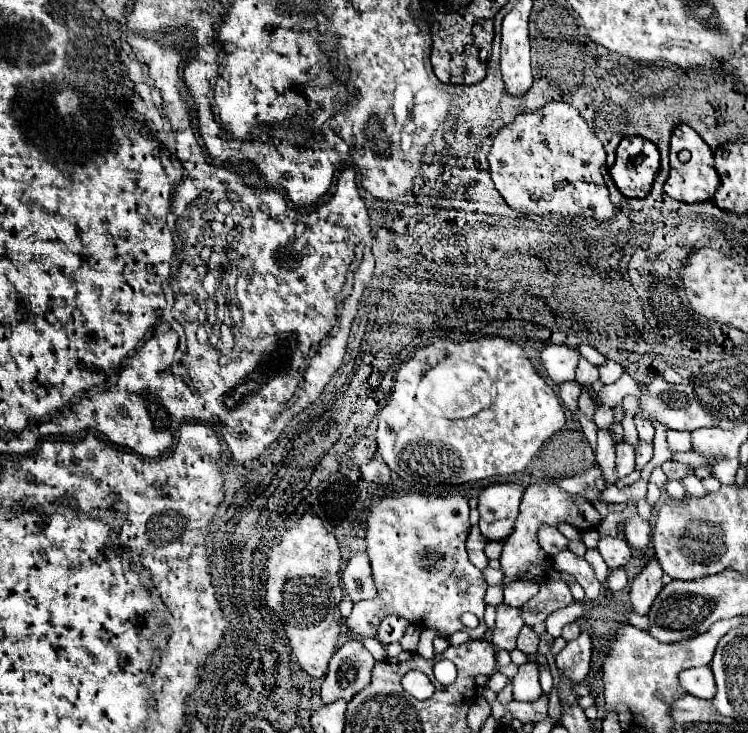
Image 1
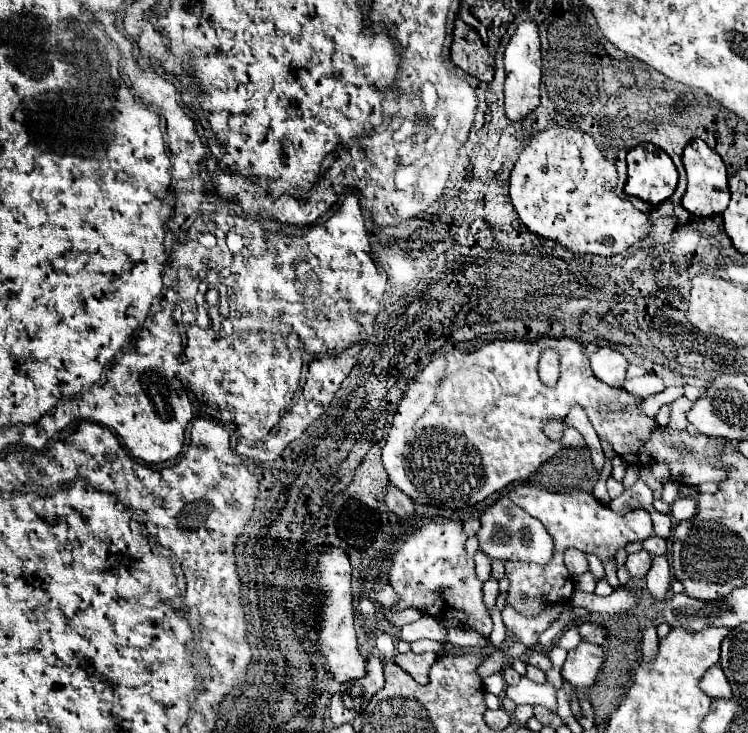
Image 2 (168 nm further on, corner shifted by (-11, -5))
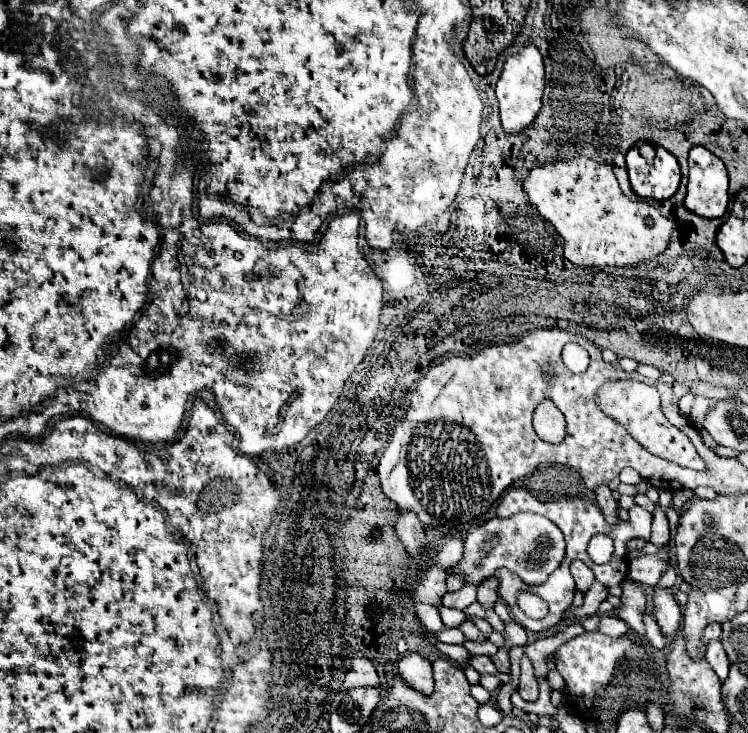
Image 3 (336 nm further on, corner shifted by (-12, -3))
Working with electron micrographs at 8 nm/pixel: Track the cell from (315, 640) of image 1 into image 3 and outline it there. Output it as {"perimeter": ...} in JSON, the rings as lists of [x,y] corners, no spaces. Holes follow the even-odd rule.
{"perimeter":[[[356,653],[356,657],[352,657],[352,663],[348,667],[348,679],[344,679],[344,691],[352,687],[378,687],[378,685],[380,679],[374,663],[362,653]]]}

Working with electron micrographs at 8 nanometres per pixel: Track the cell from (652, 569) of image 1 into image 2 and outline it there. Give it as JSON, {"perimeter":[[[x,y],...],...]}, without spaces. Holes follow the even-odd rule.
{"perimeter":[[[647,627],[645,633],[643,633],[643,661],[653,661],[655,659],[655,651],[657,651],[657,633],[655,633],[655,627]]]}

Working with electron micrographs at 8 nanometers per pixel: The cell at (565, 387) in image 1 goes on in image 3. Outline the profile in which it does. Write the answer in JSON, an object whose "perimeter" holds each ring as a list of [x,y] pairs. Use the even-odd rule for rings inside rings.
{"perimeter":[[[600,485],[598,489],[596,489],[596,503],[602,507],[602,511],[604,511],[604,517],[608,517],[608,521],[612,523],[612,521],[618,521],[618,503],[616,503],[616,499],[612,497],[612,491],[608,489],[608,485]]]}

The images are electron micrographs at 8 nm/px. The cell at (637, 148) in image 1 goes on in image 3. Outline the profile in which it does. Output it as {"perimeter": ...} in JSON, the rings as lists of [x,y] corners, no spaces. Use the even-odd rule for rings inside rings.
{"perimeter":[[[636,143],[626,155],[626,165],[630,175],[630,185],[636,195],[664,201],[678,191],[680,167],[670,151],[666,151],[664,147],[654,147],[654,149],[656,149],[654,159],[646,161],[640,155]]]}

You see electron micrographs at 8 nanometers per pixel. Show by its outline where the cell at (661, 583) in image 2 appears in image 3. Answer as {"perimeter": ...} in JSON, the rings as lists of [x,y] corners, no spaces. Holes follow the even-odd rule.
{"perimeter":[[[654,587],[654,619],[666,637],[674,637],[680,629],[682,611],[670,587]]]}

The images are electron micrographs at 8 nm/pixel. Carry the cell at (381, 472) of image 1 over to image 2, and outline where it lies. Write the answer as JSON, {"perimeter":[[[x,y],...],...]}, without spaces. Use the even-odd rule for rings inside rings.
{"perimeter":[[[389,485],[389,489],[387,489],[385,503],[387,503],[389,511],[395,513],[395,515],[397,515],[399,519],[403,519],[403,521],[407,521],[407,519],[411,519],[411,517],[415,515],[413,501],[411,501],[407,495],[399,493],[399,489],[395,489],[393,485]]]}

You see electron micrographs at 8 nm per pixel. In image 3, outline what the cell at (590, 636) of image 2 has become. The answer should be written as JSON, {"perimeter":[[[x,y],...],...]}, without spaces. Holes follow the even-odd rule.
{"perimeter":[[[602,615],[598,631],[604,633],[604,635],[610,635],[610,637],[620,637],[620,635],[624,635],[628,631],[628,625],[622,619],[618,619],[618,617]]]}

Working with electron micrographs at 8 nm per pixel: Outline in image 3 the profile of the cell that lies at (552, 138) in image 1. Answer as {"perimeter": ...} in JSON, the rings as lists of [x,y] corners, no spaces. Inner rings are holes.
{"perimeter":[[[584,155],[536,165],[522,181],[522,189],[530,191],[534,209],[556,227],[560,237],[566,237],[566,259],[578,265],[640,263],[662,251],[676,227],[650,203],[630,201],[620,191],[610,165]]]}

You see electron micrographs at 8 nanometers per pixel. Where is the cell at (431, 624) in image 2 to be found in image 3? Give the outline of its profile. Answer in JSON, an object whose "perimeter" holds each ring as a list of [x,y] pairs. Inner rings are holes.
{"perimeter":[[[442,629],[442,631],[432,633],[432,635],[436,637],[436,641],[442,641],[442,643],[456,643],[456,645],[460,645],[460,643],[466,641],[464,633],[460,629]]]}

